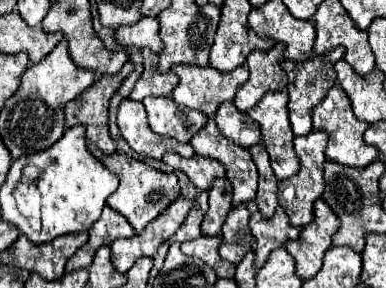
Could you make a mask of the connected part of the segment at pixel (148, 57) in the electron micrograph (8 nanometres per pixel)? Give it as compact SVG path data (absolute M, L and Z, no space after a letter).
M142 49L142 57L144 57L144 73L136 81L134 91L130 93L130 99L142 101L144 97L150 97L150 95L156 95L156 97L170 95L174 91L174 87L178 85L176 73L174 71L160 73L158 71L158 55L152 49Z

